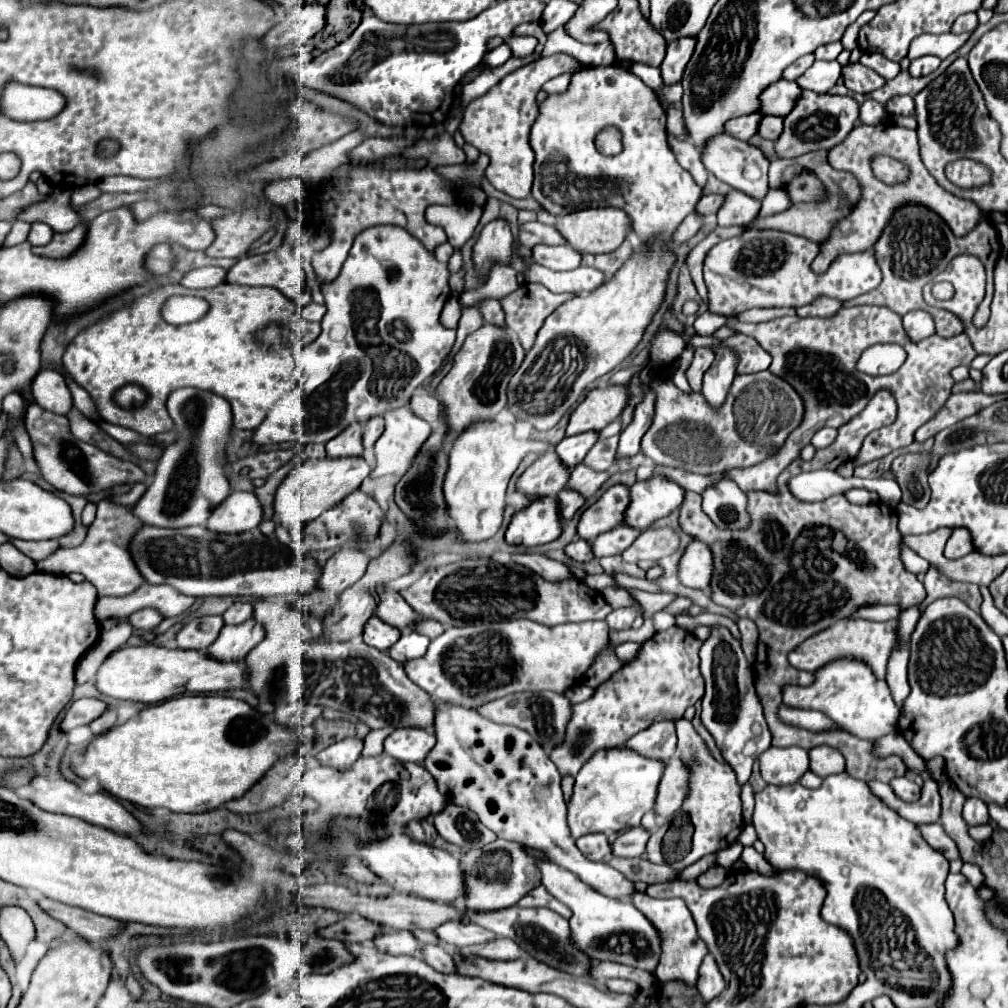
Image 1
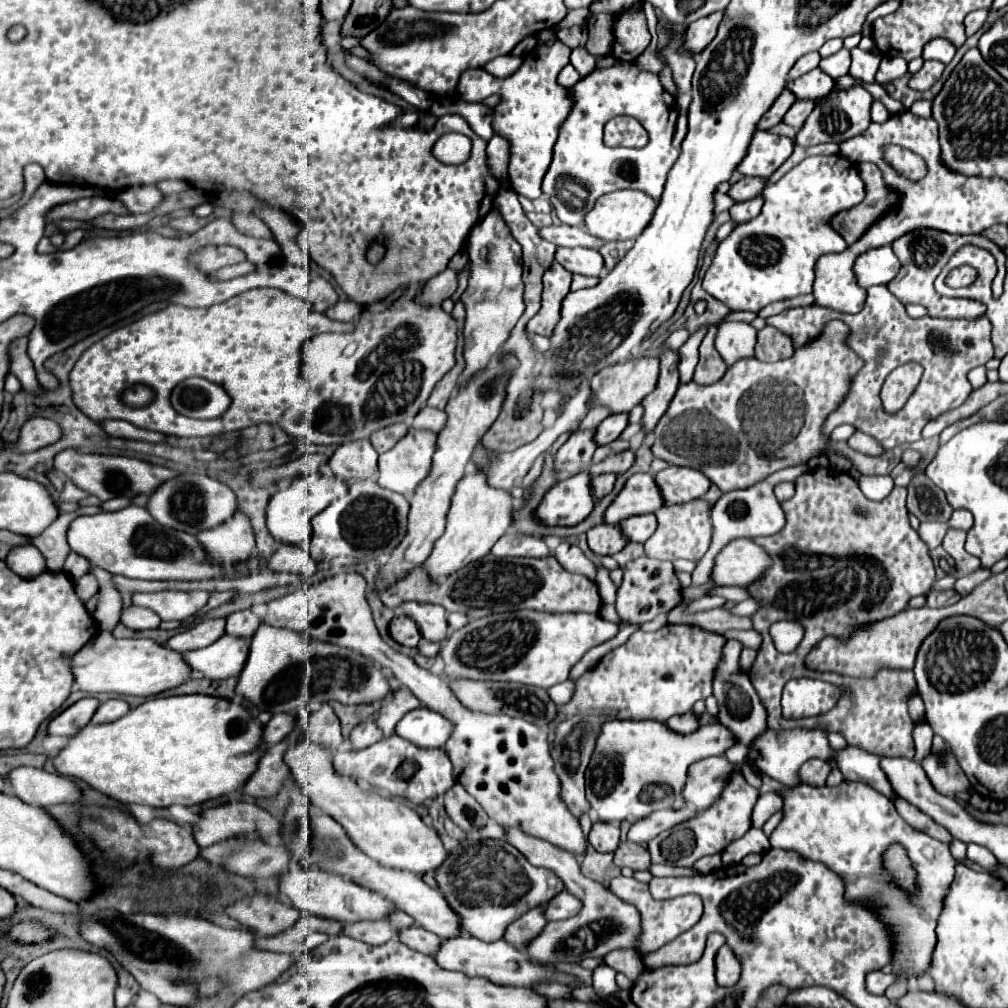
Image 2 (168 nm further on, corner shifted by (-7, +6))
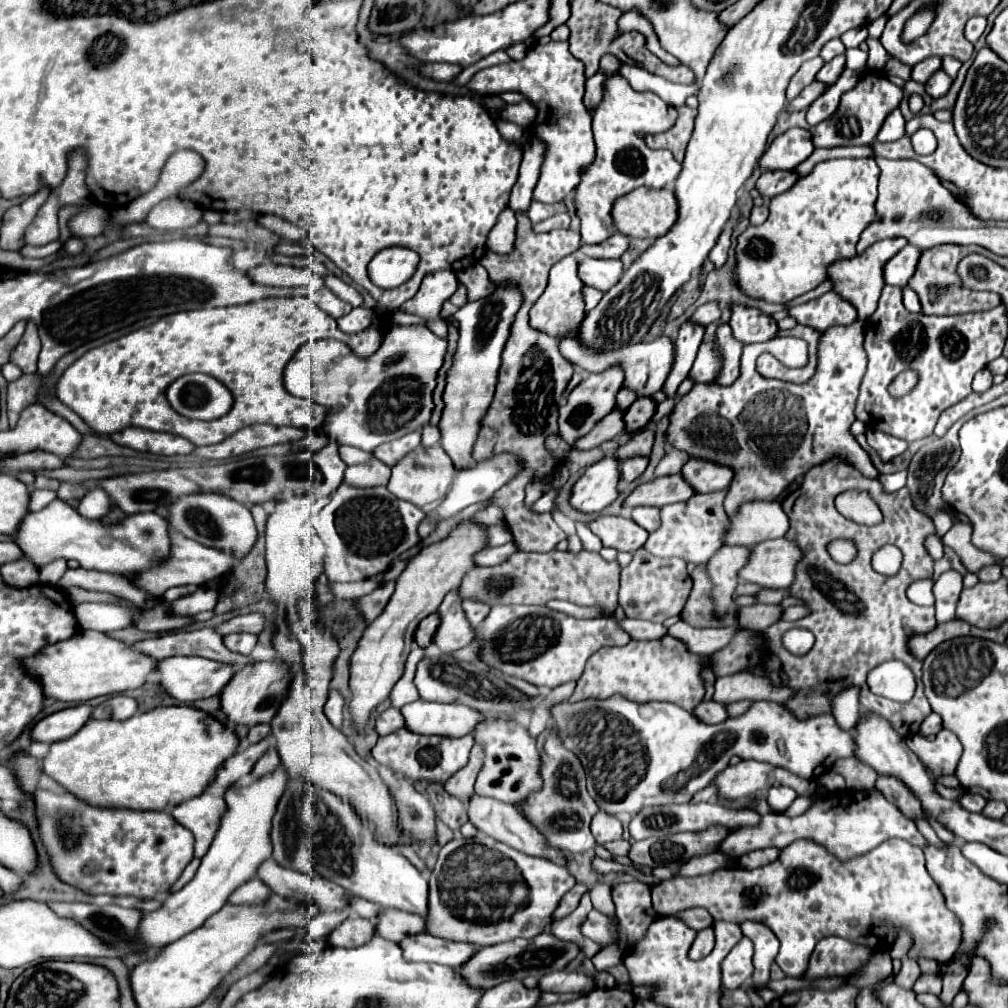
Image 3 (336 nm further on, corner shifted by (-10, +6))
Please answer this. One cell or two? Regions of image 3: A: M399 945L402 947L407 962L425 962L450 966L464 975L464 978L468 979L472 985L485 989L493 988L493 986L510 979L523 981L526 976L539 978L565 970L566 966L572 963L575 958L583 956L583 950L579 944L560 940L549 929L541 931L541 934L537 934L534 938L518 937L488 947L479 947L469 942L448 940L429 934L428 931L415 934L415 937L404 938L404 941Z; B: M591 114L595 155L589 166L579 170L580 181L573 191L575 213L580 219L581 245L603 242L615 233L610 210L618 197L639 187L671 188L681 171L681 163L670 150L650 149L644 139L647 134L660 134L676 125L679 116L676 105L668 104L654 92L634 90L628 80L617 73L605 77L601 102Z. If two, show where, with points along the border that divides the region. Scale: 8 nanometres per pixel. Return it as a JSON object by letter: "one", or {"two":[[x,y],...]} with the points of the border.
{"A":{"two":[[481,947],[465,964],[457,969]]},"B":"one"}

